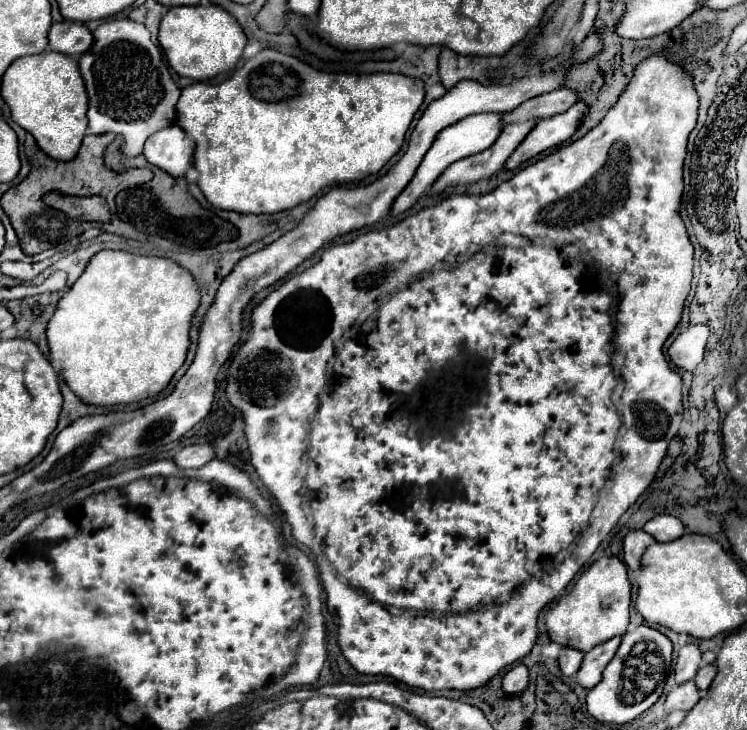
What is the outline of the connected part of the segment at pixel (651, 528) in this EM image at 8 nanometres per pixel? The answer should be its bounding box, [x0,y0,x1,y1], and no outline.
[644,514,686,542]

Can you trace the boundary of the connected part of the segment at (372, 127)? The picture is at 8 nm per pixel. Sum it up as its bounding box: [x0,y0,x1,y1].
[176,48,424,214]

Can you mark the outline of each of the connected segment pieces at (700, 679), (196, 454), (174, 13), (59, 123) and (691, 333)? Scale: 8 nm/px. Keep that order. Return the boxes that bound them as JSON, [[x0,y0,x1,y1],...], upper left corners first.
[[694,664,716,690],[174,444,214,470],[158,4,246,80],[2,50,88,158],[668,324,710,372]]

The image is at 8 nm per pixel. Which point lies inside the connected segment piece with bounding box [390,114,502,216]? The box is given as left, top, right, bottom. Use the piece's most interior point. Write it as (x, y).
(472, 135)

